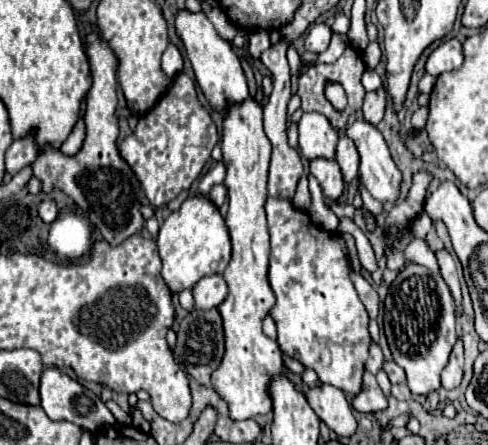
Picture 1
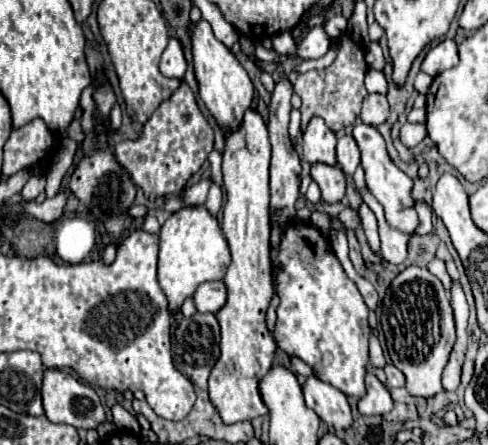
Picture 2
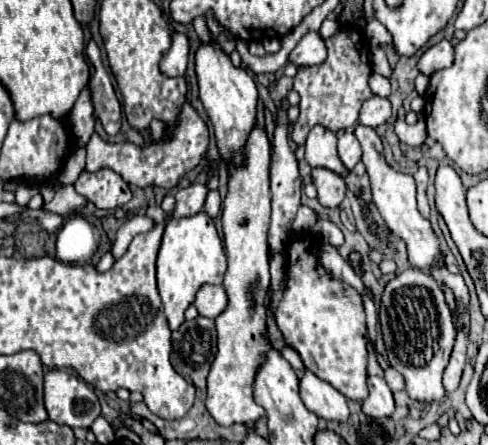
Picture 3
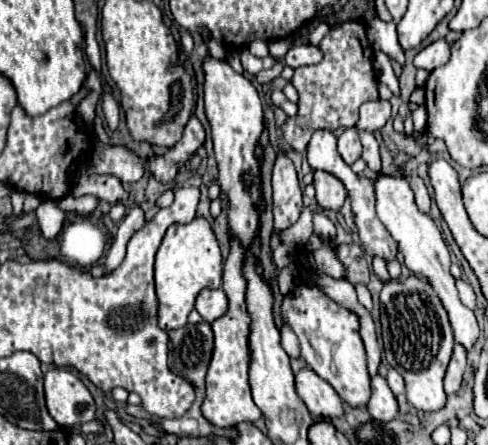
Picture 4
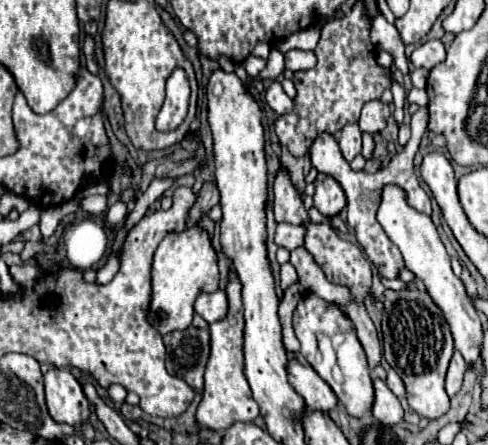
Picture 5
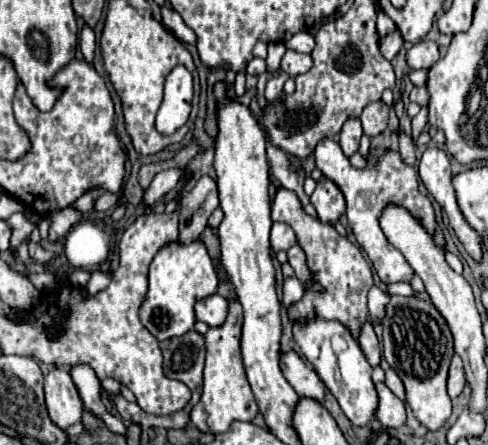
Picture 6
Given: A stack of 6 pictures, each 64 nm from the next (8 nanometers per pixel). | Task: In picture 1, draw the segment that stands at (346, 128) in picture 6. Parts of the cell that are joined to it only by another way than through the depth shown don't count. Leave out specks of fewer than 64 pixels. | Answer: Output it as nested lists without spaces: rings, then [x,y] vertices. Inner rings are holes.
[[[342,136],[340,142],[338,142],[338,148],[336,148],[336,162],[338,162],[340,168],[342,168],[344,182],[350,184],[350,182],[358,176],[360,158],[358,158],[358,150],[356,150],[354,142],[352,142],[348,136]]]

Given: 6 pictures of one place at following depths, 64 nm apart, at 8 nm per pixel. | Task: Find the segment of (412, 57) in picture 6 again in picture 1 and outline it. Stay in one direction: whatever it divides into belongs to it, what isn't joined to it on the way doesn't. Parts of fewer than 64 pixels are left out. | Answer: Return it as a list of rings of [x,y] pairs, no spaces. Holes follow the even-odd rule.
[[[450,38],[442,42],[428,58],[426,62],[426,72],[432,76],[440,76],[442,72],[458,70],[464,64],[464,54],[462,54],[462,44],[458,38]]]

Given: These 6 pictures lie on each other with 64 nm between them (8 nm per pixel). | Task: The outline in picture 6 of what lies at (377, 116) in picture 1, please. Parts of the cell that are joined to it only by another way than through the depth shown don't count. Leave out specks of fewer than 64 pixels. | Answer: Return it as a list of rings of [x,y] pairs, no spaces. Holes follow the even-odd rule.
[[[370,102],[362,116],[360,116],[360,122],[362,122],[362,130],[366,136],[378,136],[380,132],[386,130],[386,124],[388,124],[388,106],[384,102]]]

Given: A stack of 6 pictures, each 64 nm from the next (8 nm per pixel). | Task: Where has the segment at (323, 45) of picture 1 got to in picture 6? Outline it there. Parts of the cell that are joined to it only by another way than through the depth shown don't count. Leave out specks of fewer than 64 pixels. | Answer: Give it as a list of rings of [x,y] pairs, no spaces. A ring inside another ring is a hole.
[[[286,50],[284,58],[282,58],[282,66],[280,66],[280,70],[290,74],[290,76],[304,74],[310,68],[312,68],[312,56],[310,54],[300,54],[300,52],[294,52],[294,50]]]

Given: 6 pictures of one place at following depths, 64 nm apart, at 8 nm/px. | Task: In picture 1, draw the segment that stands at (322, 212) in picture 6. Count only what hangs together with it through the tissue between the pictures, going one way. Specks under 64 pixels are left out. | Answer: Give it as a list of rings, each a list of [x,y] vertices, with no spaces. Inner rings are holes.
[[[314,158],[310,162],[310,172],[312,176],[320,182],[324,196],[328,198],[340,198],[344,192],[344,180],[340,174],[340,166],[336,160],[328,158]]]

